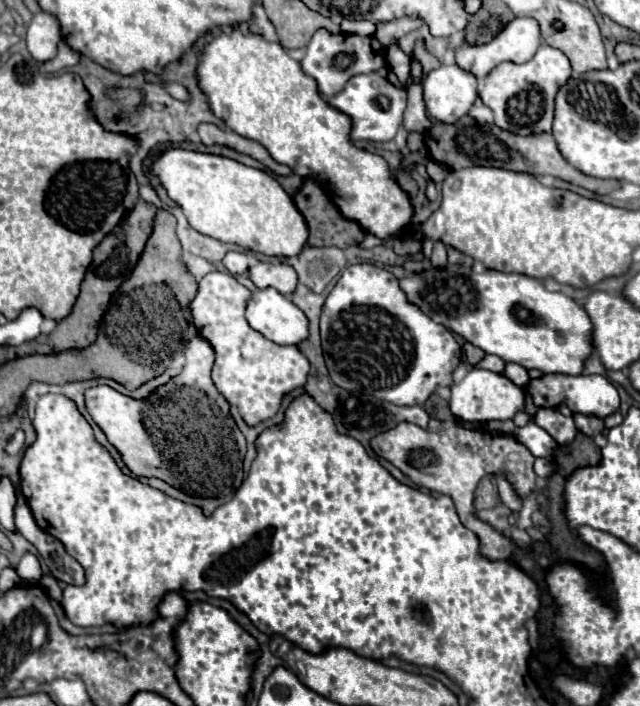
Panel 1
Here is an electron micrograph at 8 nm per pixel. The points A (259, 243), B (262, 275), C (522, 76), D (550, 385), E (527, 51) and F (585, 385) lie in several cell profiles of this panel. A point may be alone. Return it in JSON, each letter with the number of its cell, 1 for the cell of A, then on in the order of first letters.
{"A":1,"B":2,"C":3,"D":4,"E":5,"F":4}

